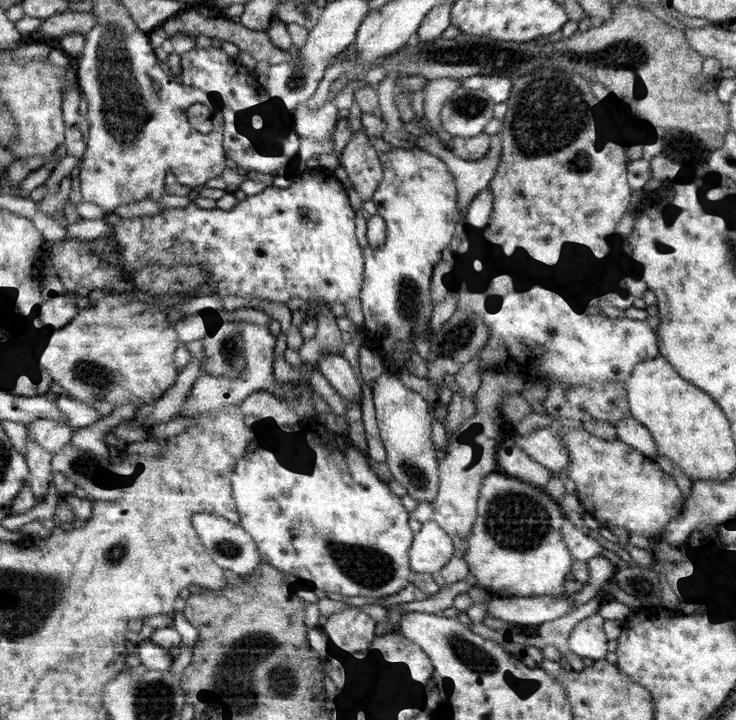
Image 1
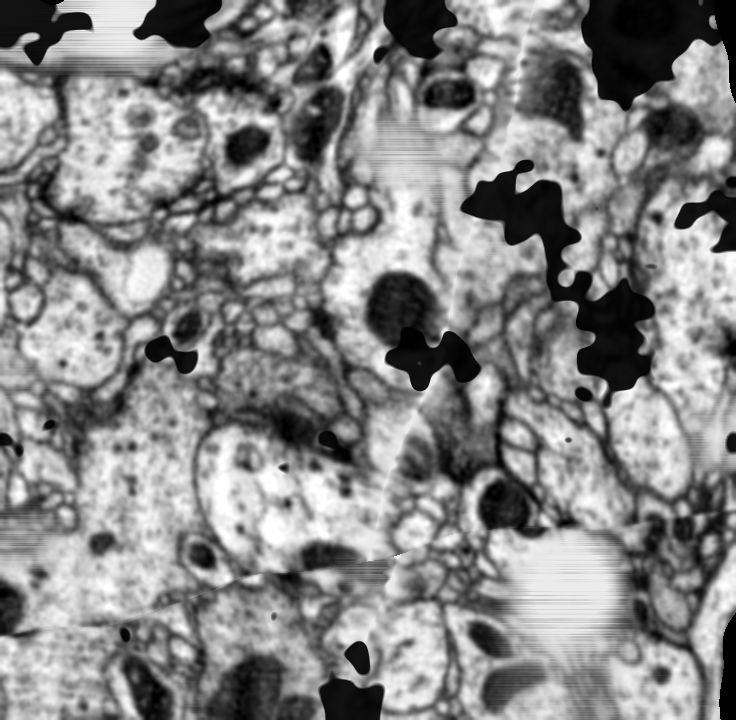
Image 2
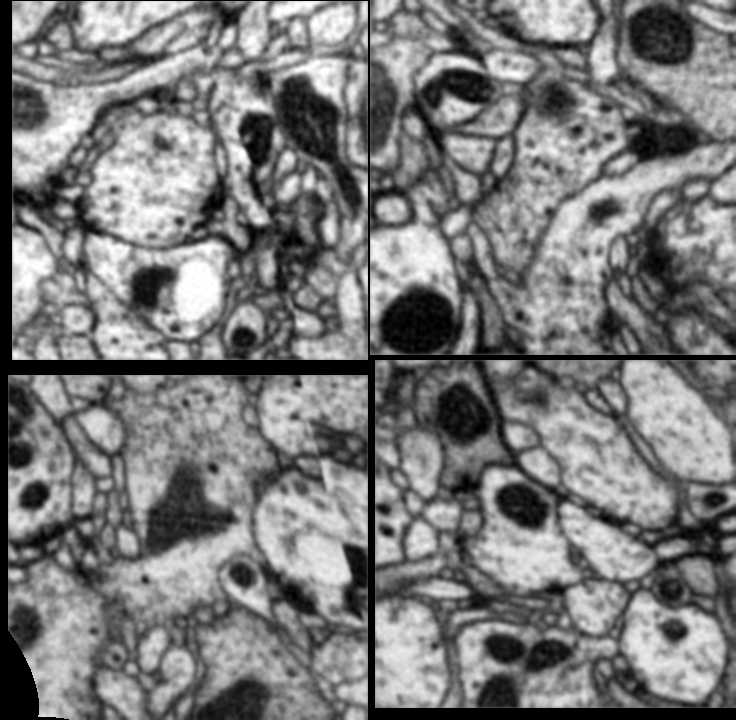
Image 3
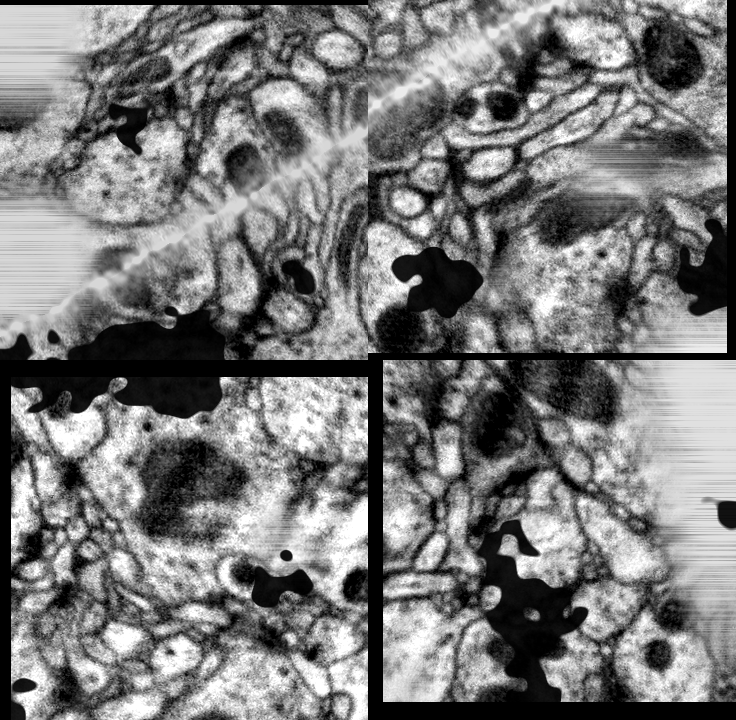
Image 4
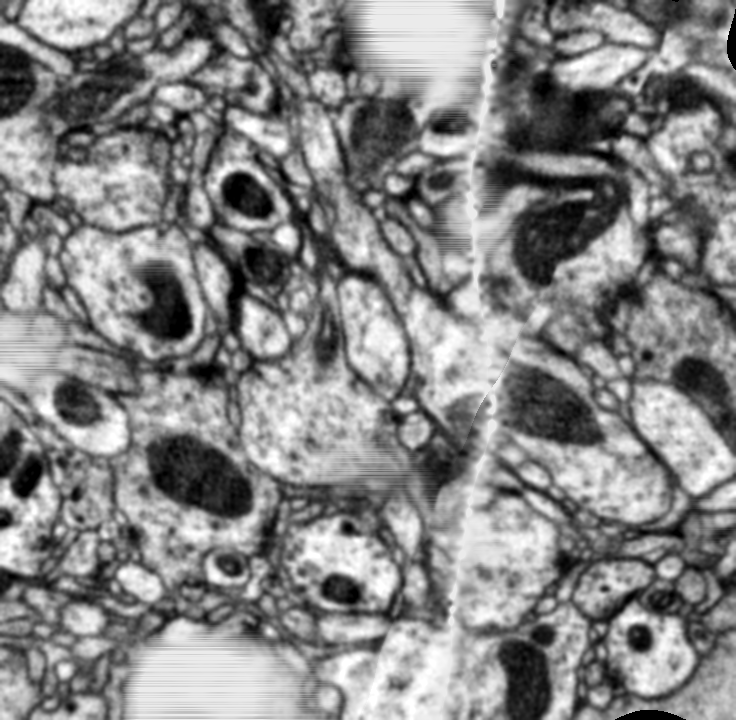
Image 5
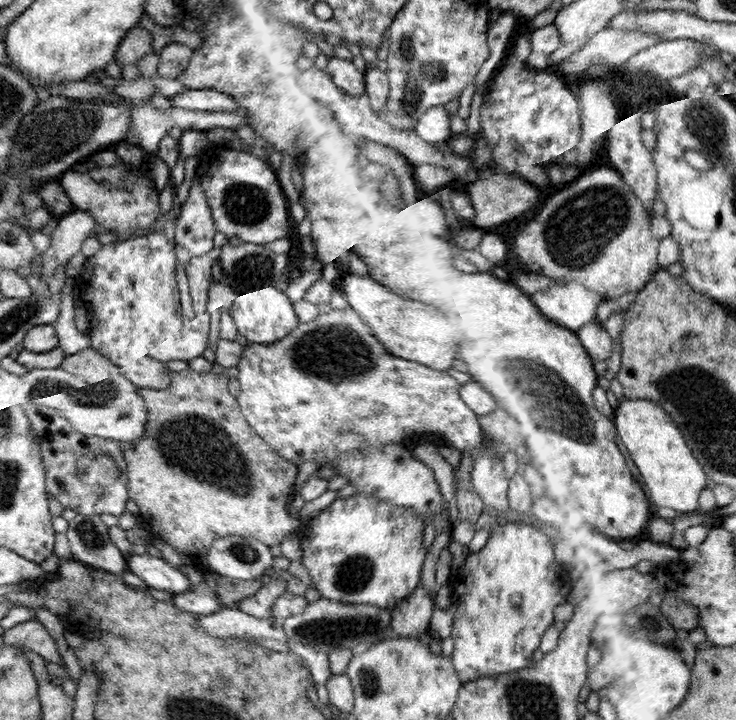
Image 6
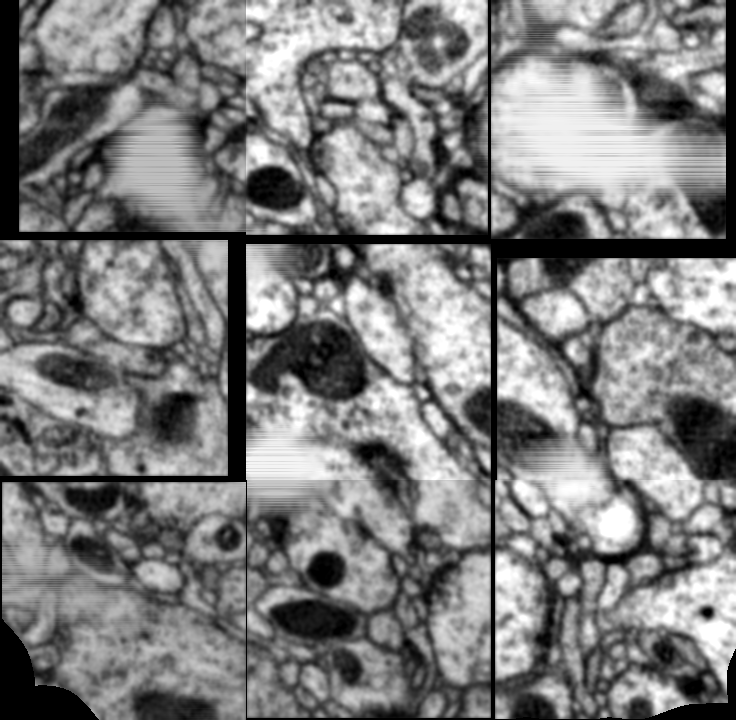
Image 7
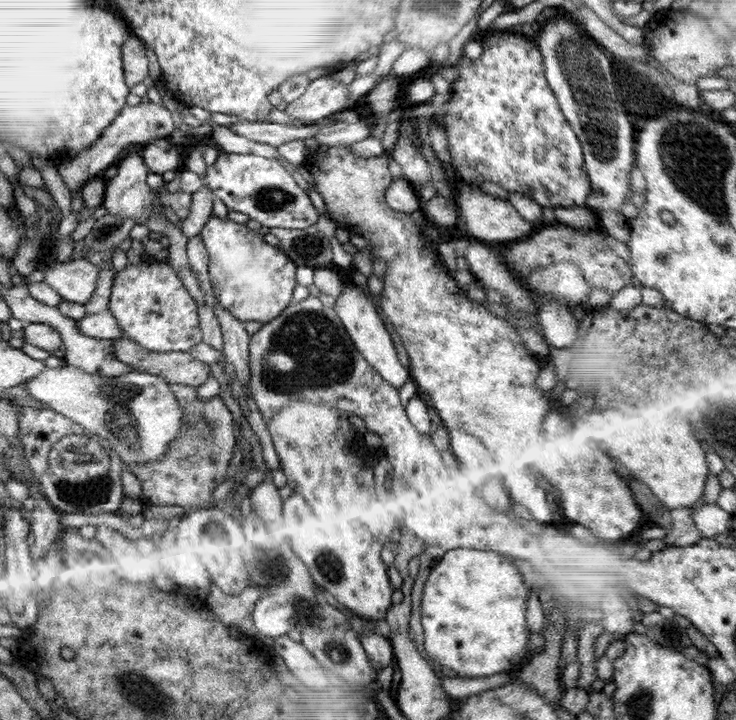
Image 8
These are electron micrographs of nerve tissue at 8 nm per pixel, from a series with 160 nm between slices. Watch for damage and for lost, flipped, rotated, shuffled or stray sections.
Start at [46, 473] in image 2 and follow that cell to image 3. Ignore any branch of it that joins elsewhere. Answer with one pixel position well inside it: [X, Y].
[100, 465]

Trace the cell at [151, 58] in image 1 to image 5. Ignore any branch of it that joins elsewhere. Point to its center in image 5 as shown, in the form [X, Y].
[122, 186]

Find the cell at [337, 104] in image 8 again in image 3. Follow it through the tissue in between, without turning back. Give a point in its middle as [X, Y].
[334, 25]

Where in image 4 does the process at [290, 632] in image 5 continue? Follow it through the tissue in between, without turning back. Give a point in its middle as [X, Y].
[330, 641]

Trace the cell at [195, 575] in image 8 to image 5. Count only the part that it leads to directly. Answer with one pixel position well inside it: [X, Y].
[137, 580]

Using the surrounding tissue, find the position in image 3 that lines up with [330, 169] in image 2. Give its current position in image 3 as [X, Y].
[344, 157]

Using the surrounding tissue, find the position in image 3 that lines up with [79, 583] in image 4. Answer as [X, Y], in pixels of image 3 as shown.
[98, 582]

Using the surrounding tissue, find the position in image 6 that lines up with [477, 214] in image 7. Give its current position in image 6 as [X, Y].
[495, 223]

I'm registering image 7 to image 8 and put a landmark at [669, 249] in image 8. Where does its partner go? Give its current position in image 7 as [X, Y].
[654, 231]

